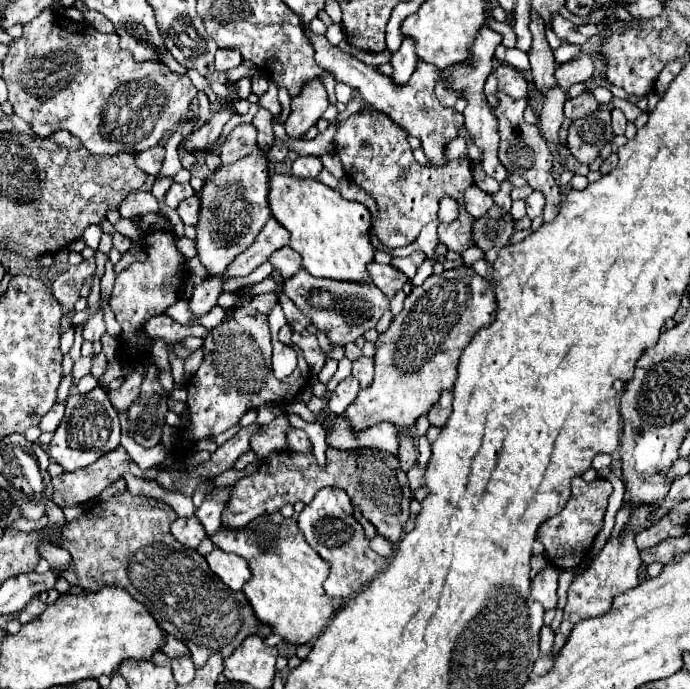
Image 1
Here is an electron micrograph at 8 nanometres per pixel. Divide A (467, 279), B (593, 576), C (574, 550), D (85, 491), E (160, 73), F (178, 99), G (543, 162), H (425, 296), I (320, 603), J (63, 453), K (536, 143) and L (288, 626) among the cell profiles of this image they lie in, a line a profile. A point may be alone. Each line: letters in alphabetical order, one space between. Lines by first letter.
A H
B
C
D
E F
G K
I L
J

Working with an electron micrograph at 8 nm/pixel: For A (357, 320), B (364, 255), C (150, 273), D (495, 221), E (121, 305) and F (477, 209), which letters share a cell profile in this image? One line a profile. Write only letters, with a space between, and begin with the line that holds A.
A
B
C E
D
F

